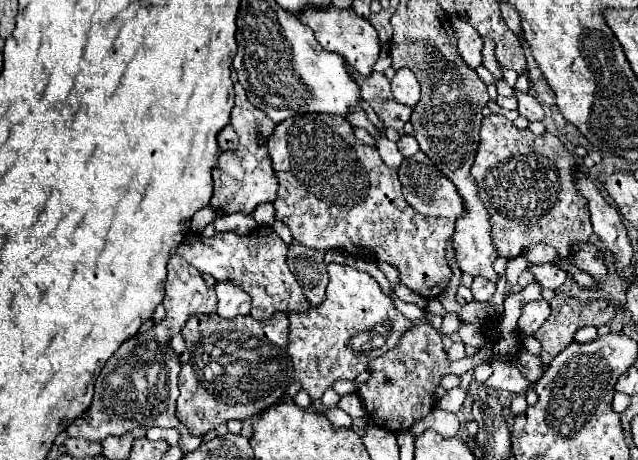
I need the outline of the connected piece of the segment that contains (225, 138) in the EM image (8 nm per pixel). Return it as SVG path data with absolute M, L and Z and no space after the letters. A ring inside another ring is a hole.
M227 125L227 127L223 127L223 131L217 135L217 141L219 141L221 151L225 151L225 149L233 149L233 147L237 147L239 137L237 137L235 129L233 129L231 125Z

